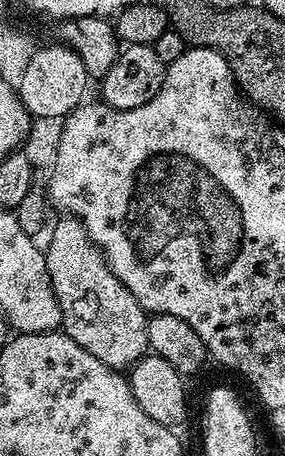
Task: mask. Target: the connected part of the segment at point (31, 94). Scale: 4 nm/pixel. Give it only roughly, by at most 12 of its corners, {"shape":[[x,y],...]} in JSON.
{"shape":[[68,45],[36,48],[18,85],[32,118],[84,104],[85,63]]}

